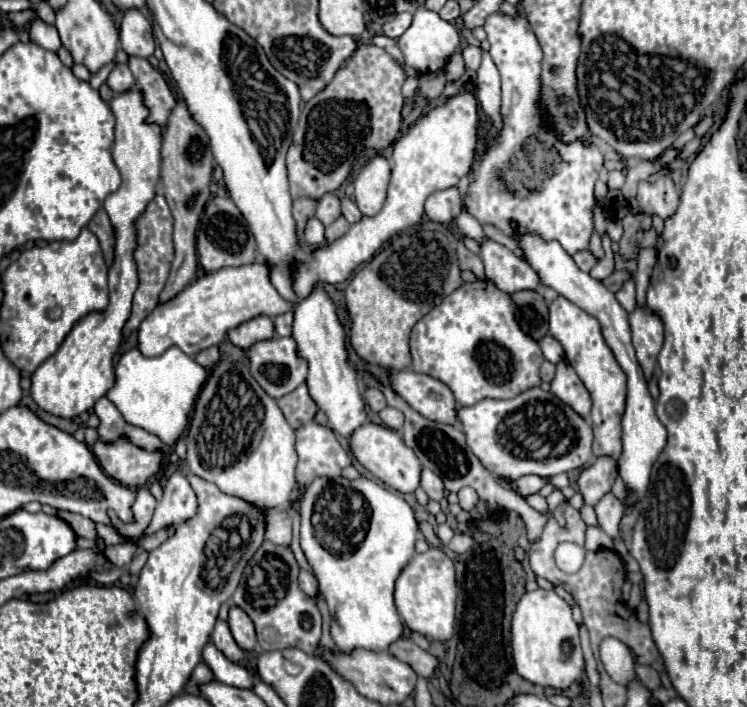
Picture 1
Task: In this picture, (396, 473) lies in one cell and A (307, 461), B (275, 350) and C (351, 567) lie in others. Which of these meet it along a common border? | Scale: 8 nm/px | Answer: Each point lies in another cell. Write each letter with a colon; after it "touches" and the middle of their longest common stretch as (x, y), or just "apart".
A: touches (350, 453)
B: apart
C: touches (385, 485)

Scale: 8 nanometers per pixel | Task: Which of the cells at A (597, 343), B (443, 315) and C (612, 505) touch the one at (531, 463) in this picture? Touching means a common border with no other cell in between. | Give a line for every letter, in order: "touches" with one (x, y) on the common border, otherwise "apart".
A: touches (593, 438)
B: touches (499, 398)
C: apart

